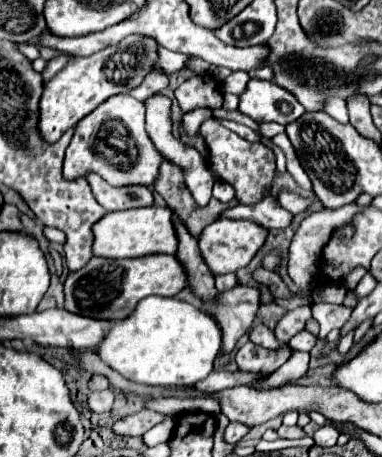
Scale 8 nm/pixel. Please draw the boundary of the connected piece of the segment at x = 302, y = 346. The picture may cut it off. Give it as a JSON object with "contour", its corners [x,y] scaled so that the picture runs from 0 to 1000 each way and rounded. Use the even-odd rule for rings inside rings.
{"contour":[[[785,722],[759,748],[754,748],[770,766],[796,766],[796,770],[812,770],[817,757],[827,753],[827,735],[812,731],[806,722]]]}

